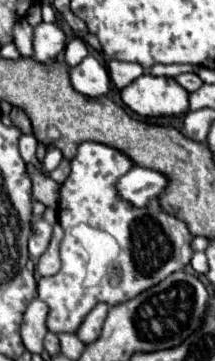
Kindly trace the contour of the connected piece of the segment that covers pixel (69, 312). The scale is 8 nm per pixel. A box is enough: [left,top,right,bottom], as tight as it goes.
[37,142,193,334]

